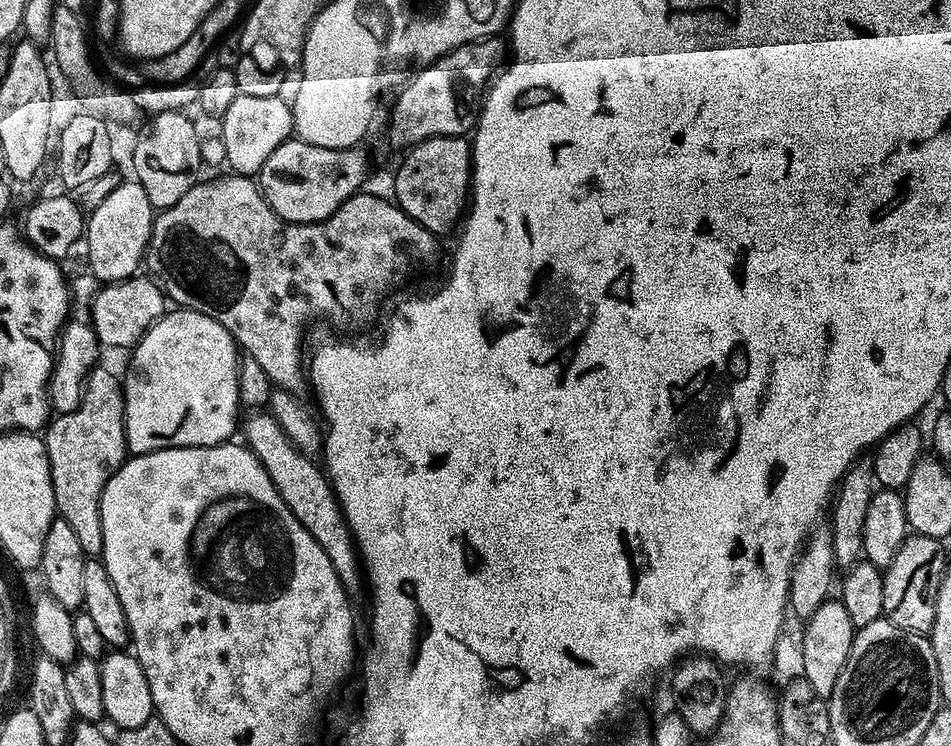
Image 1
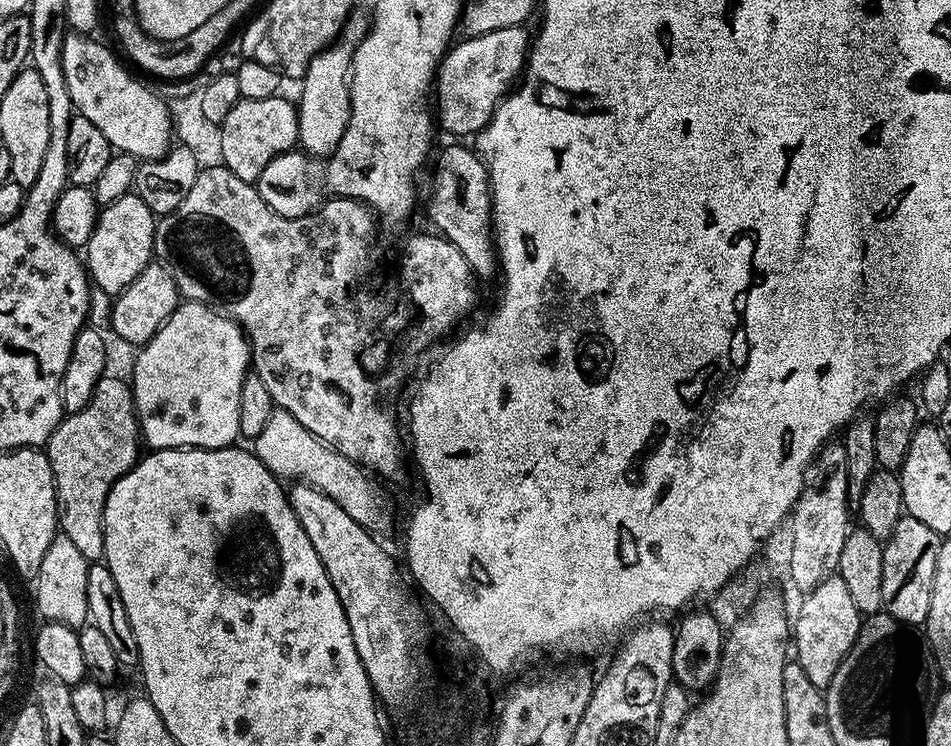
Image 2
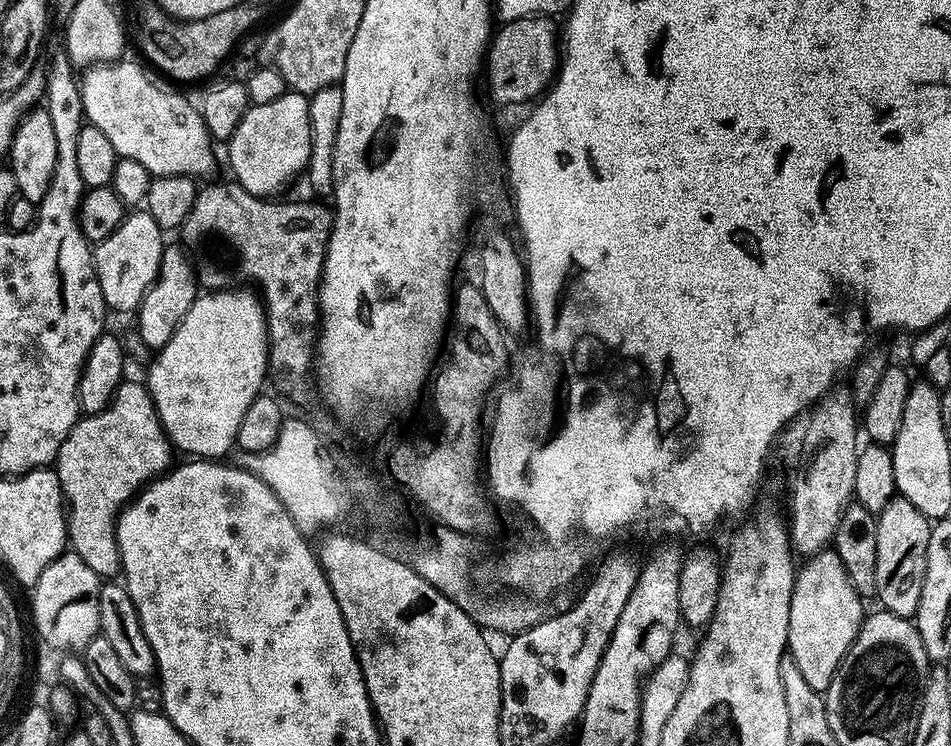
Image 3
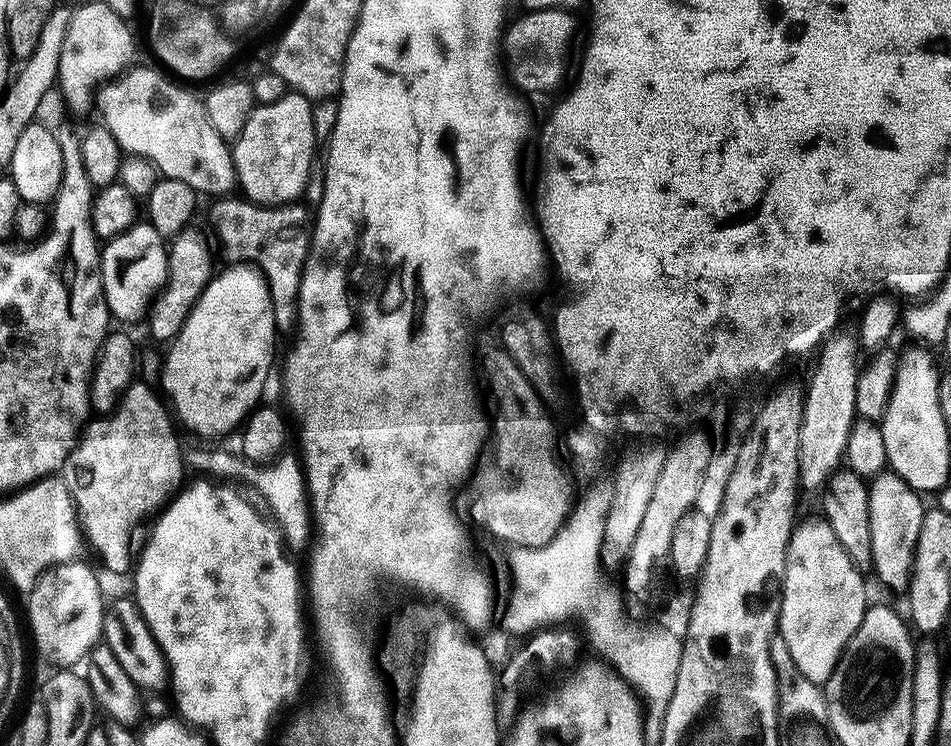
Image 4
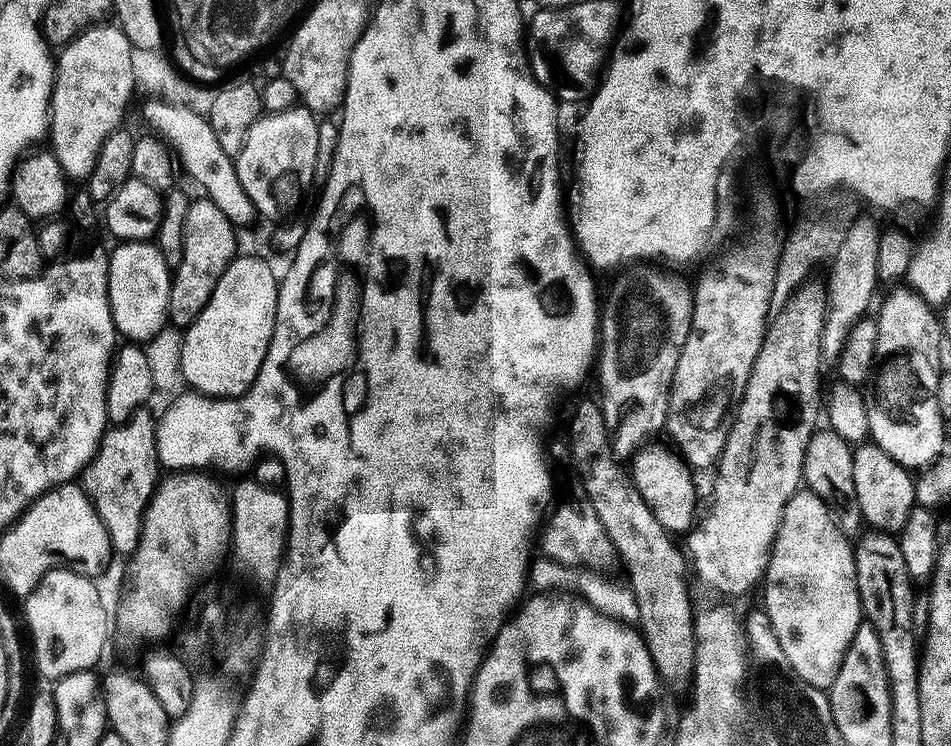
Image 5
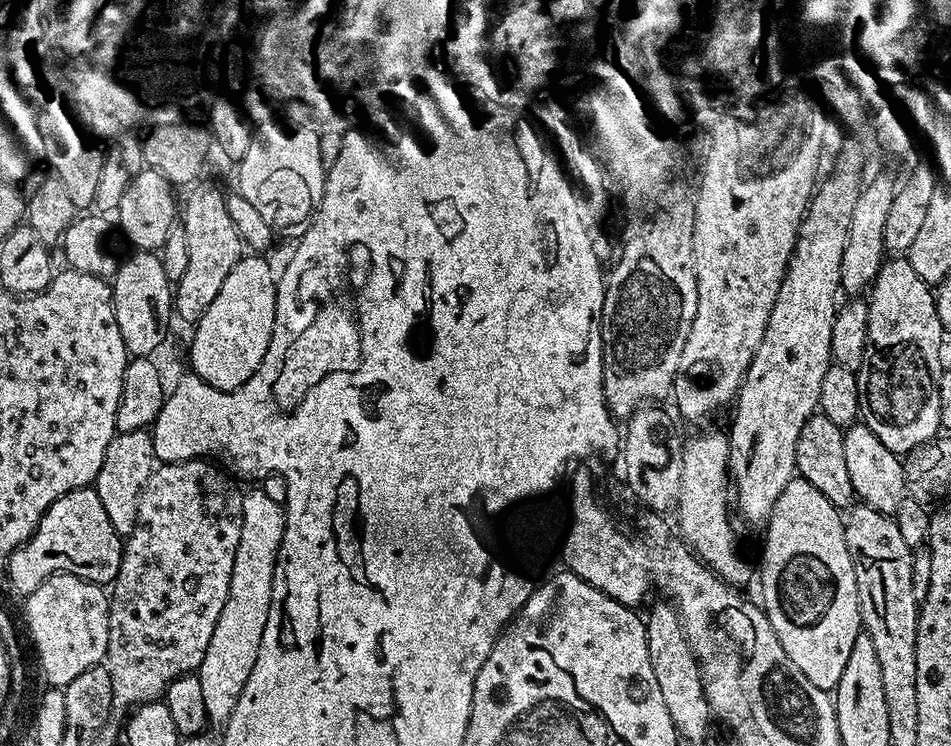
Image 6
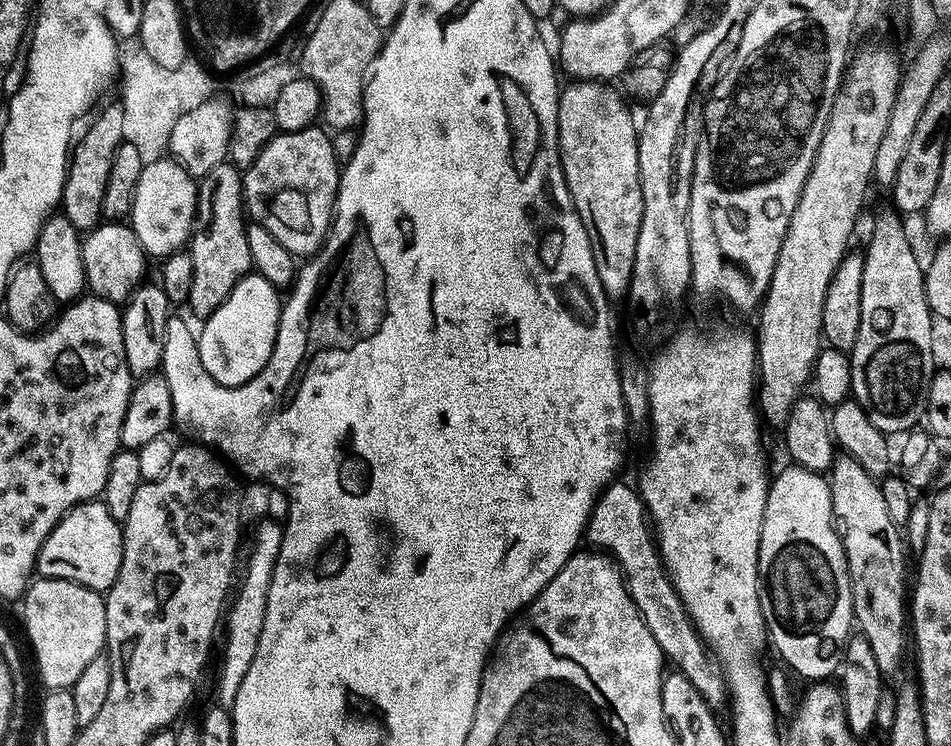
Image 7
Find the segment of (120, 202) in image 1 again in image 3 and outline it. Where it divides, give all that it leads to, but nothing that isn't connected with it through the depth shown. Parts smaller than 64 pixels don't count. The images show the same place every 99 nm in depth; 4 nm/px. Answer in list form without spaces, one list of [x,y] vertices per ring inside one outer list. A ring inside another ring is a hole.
[[[132,210],[125,215],[124,220],[105,240],[99,241],[95,245],[94,259],[98,282],[102,286],[104,303],[111,311],[113,308],[116,312],[132,314],[139,308],[146,290],[156,281],[156,275],[160,273],[160,259],[166,247],[166,240],[160,236],[163,236],[162,230],[147,210]]]

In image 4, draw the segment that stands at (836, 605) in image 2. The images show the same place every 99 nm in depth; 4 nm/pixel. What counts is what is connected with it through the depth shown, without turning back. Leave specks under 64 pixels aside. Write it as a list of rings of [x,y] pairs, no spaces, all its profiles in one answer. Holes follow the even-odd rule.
[[[803,520],[793,527],[786,550],[778,635],[786,642],[794,666],[810,682],[823,686],[836,669],[844,647],[858,630],[870,599],[864,593],[865,573],[850,562],[850,554],[842,550],[842,542],[834,538],[834,530],[830,530],[827,520]]]

